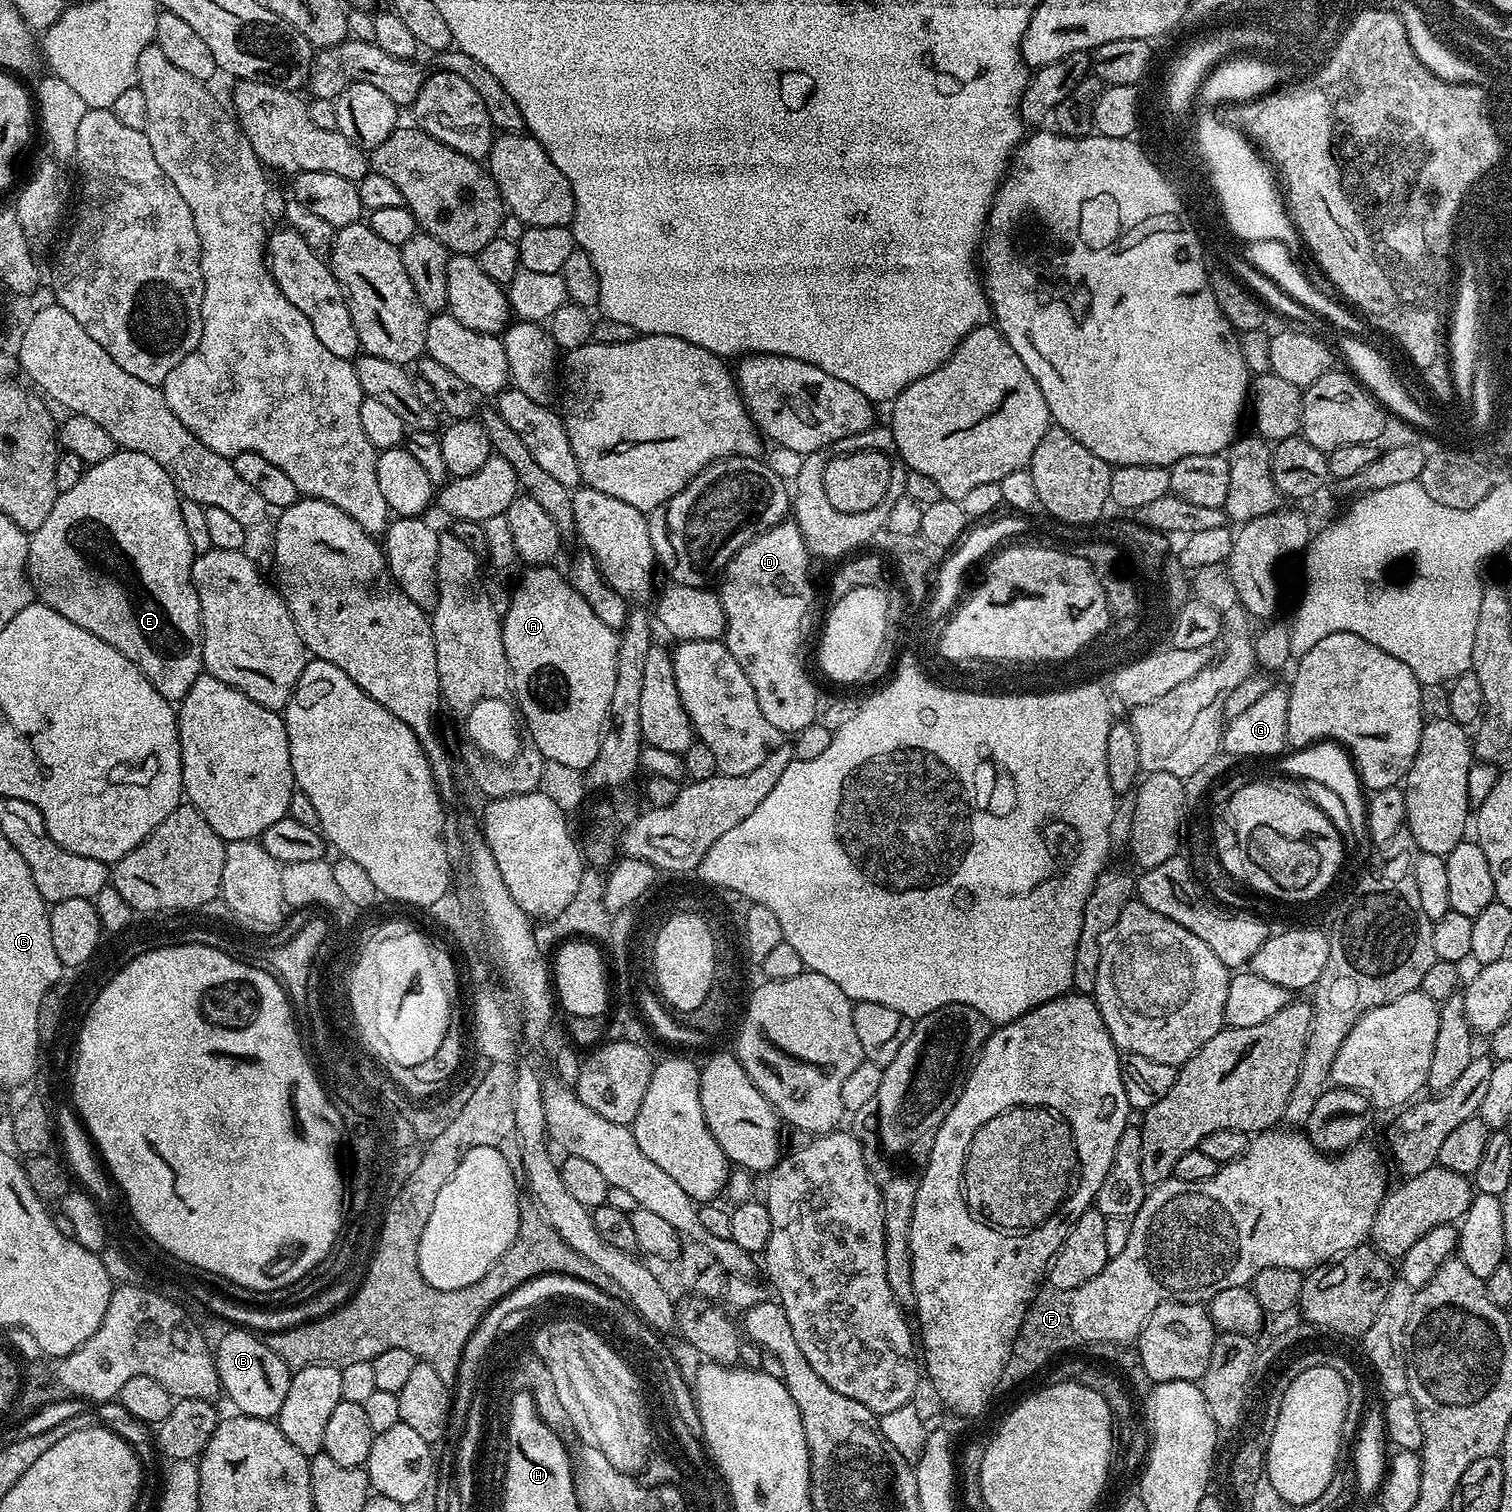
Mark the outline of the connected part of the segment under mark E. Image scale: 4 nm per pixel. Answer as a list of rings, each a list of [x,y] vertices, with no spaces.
[[[117,450],[110,458],[106,458],[106,462],[91,465],[78,482],[78,486],[74,486],[74,490],[66,490],[57,495],[54,510],[50,510],[46,522],[42,522],[42,526],[38,526],[38,530],[31,533],[28,542],[28,578],[32,582],[35,595],[43,603],[58,610],[62,618],[70,618],[74,626],[90,630],[94,638],[102,638],[102,642],[114,646],[114,650],[130,658],[130,662],[134,662],[134,666],[142,670],[142,674],[154,686],[154,690],[158,690],[158,694],[162,694],[162,698],[169,702],[184,700],[190,686],[194,686],[194,682],[204,672],[204,633],[200,626],[200,603],[196,587],[192,585],[194,553],[190,546],[190,534],[186,534],[186,525],[182,522],[181,499],[170,474],[166,474],[166,470],[162,470],[162,466],[154,462],[154,458],[146,458],[146,454],[137,452]]]

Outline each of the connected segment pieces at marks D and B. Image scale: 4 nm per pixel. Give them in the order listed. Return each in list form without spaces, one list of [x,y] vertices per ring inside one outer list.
[[[795,522],[774,524],[746,546],[731,553],[727,561],[729,564],[724,568],[724,581],[718,587],[726,614],[722,639],[728,645],[730,654],[734,654],[734,662],[742,666],[742,674],[750,678],[750,686],[754,686],[754,698],[758,698],[758,707],[762,709],[763,716],[774,725],[774,730],[782,734],[801,732],[818,720],[816,688],[800,661],[800,627],[812,604],[812,576],[808,573],[808,560],[810,553],[799,526]]]
[[[233,1327],[217,1344],[215,1341],[214,1355],[223,1395],[232,1399],[236,1407],[233,1409],[239,1415],[263,1420],[279,1417],[282,1402],[286,1402],[286,1390],[290,1390],[292,1372],[257,1333]]]

